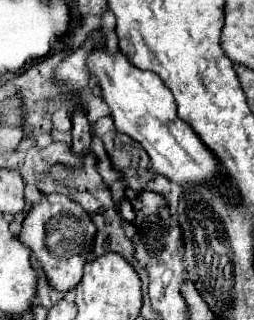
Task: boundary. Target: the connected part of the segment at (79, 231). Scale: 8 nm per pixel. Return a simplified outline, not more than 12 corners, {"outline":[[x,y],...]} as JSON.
{"outline":[[65,195],[31,207],[19,241],[49,285],[81,281],[97,229]]}

